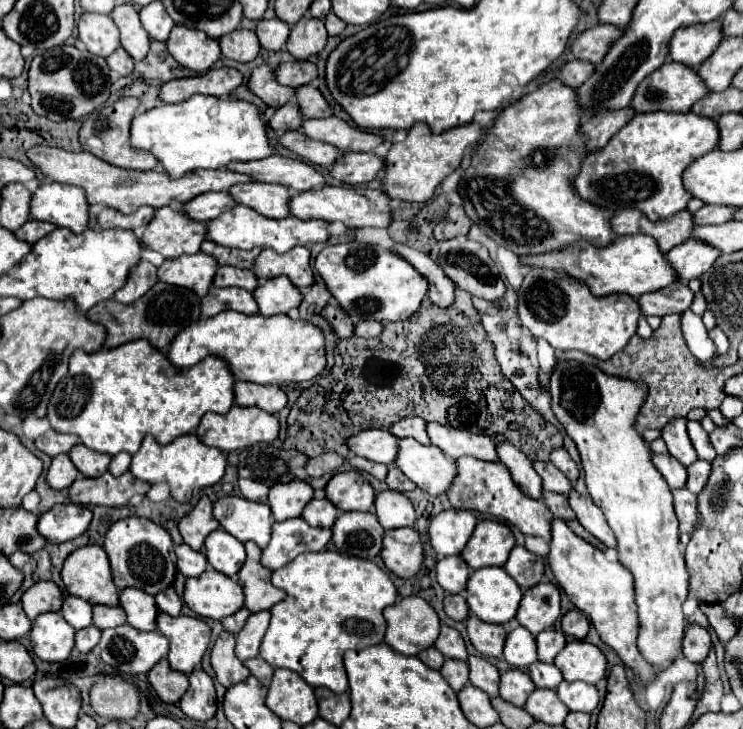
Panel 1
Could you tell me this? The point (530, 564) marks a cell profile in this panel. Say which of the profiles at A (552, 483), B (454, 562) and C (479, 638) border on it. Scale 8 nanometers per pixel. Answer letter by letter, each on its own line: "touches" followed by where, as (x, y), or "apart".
A: apart
B: apart
C: apart

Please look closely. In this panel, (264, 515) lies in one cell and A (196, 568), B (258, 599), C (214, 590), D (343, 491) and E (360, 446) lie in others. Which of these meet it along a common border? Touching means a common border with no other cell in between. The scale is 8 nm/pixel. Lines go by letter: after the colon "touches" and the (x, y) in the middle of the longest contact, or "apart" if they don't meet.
A: apart
B: touches (255, 542)
C: apart
D: apart
E: apart

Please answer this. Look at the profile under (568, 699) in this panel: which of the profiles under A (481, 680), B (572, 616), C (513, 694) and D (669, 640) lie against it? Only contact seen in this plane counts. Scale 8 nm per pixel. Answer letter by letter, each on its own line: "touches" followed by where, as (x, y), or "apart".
A: apart
B: apart
C: apart
D: apart

